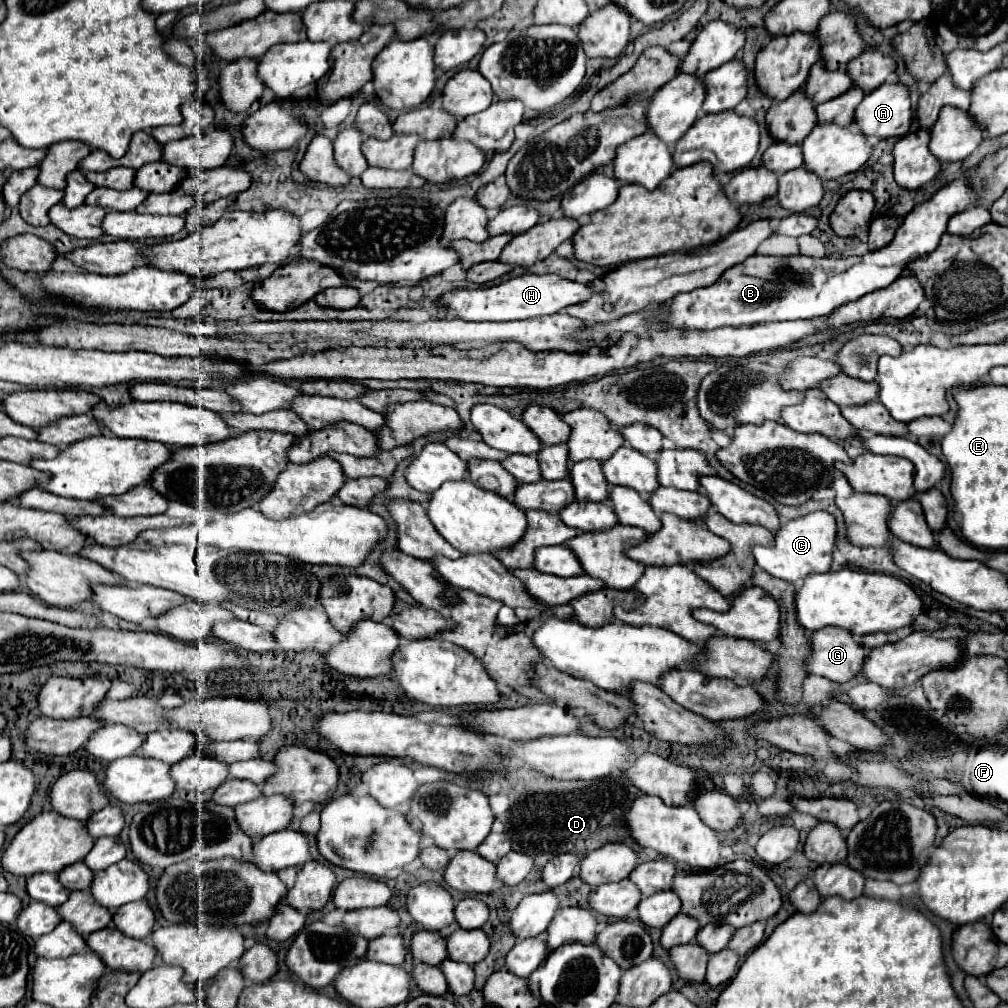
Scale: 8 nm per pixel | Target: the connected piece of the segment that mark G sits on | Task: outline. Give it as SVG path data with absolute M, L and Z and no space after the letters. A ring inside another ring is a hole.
M824 627L808 635L812 641L812 655L806 665L808 673L828 677L834 683L848 683L860 675L866 661L864 645L846 629Z

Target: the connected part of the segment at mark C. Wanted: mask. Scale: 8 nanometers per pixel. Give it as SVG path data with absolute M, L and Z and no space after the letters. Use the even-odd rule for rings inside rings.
M816 511L798 519L792 519L782 525L776 533L774 547L756 545L752 549L756 565L768 571L770 575L784 579L788 583L804 581L812 573L830 573L832 571L832 551L836 547L836 519L826 511Z

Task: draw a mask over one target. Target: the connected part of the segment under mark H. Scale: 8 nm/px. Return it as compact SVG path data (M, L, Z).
M520 275L508 281L502 281L498 285L486 287L486 289L458 289L442 297L442 303L448 309L454 309L460 319L466 321L520 321L530 317L542 317L542 315L554 315L562 309L584 303L592 295L600 295L602 291L596 289L590 283L578 283L570 281L558 275Z

